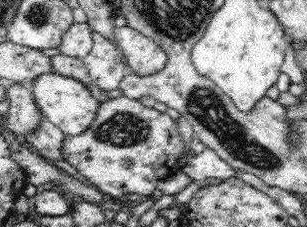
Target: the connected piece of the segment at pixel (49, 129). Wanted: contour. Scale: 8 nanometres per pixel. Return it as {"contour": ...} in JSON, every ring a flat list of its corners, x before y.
{"contour":[[44,119,34,131,22,135,30,147,43,158,62,159,62,141,65,134,56,125]]}

